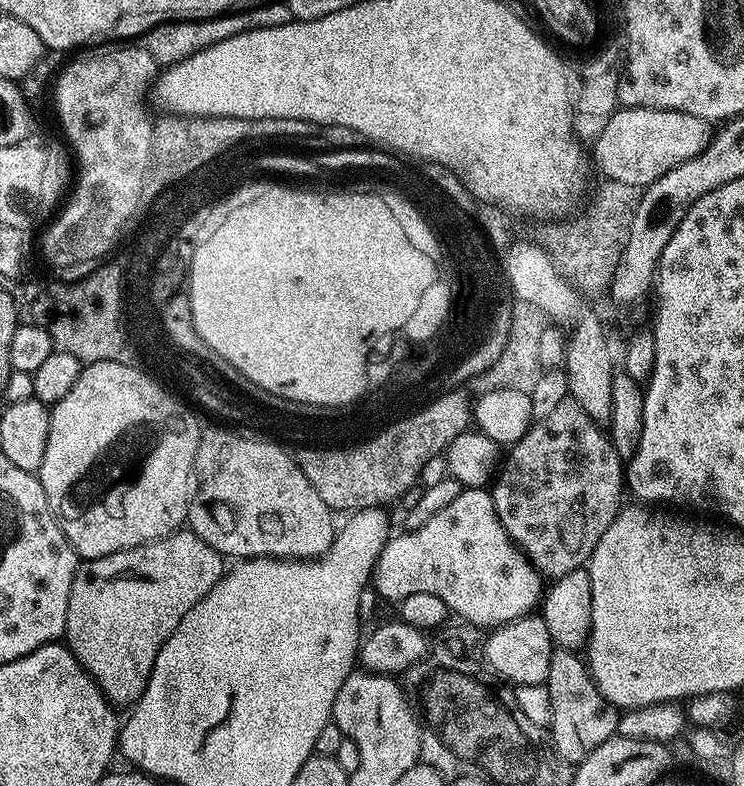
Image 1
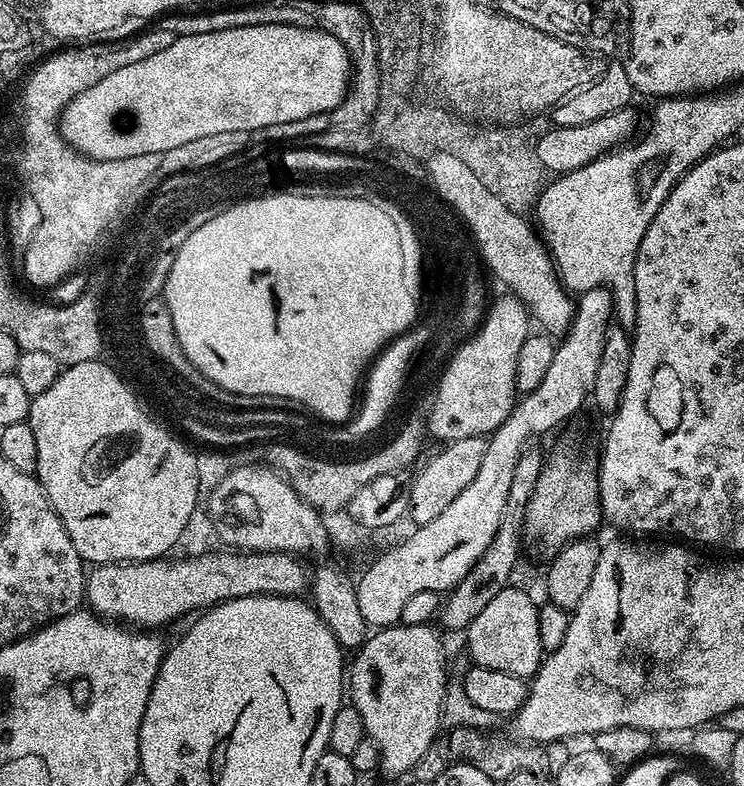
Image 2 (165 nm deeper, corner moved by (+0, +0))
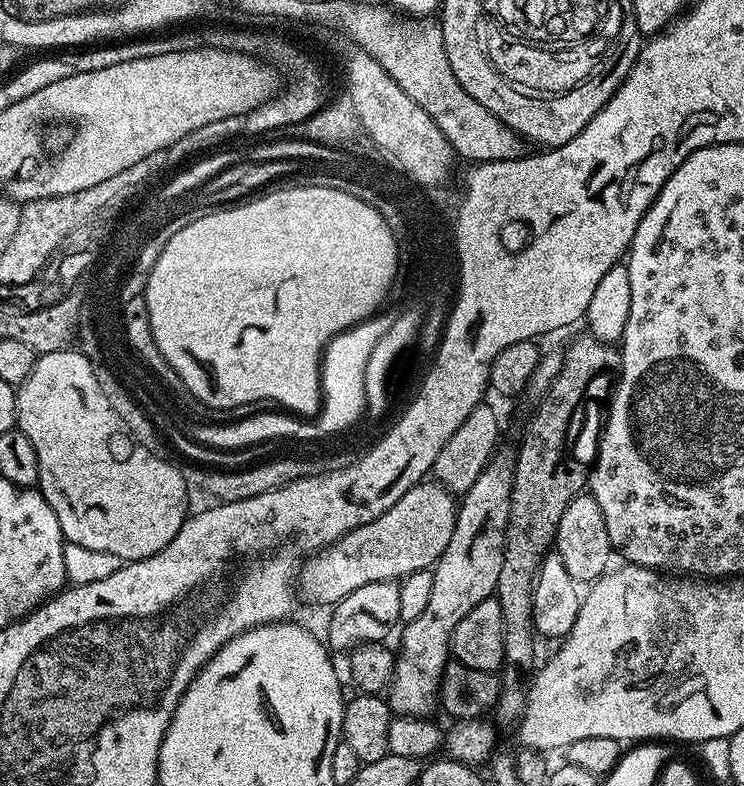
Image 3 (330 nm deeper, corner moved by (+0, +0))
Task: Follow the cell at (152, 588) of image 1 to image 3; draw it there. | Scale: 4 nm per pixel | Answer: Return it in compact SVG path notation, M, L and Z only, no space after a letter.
M435 482L415 484L413 488L406 490L406 494L402 494L402 498L398 498L398 502L394 502L394 506L390 506L390 510L386 510L386 514L358 526L353 532L347 532L341 540L335 540L323 552L308 557L298 573L298 592L300 588L301 594L316 604L334 606L342 598L346 598L346 594L354 594L354 590L370 586L370 582L399 582L405 576L414 574L414 570L432 568L446 550L446 546L450 546L450 536L454 534L456 525L457 507L457 497L442 485Z

